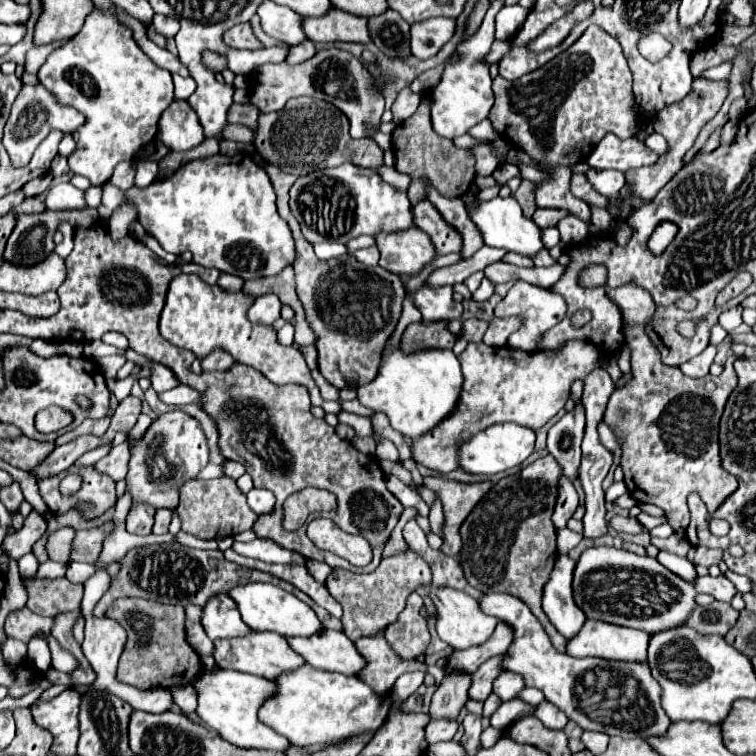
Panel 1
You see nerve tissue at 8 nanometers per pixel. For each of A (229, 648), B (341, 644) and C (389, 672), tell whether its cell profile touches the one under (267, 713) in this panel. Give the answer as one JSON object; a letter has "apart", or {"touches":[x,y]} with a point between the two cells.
{"A":{"touches":[287,670]},"B":{"touches":[330,671]},"C":{"touches":[371,687]}}

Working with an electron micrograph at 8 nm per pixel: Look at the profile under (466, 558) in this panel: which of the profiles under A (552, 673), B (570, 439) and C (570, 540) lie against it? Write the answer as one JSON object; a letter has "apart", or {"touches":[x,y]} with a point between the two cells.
{"A":{"touches":[531,613]},"B":{"touches":[556,462]},"C":{"touches":[556,542]}}

